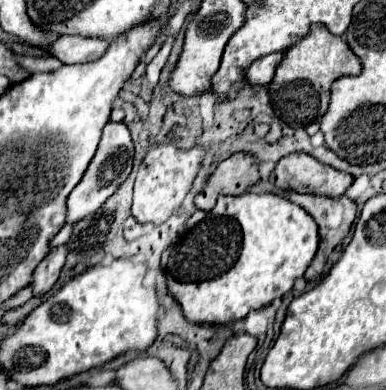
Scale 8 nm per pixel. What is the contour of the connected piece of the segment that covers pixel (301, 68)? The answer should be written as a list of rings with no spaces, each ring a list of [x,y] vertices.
[[[314,25],[310,33],[298,43],[292,45],[284,61],[278,65],[274,79],[268,85],[270,101],[276,115],[294,129],[304,129],[306,125],[320,121],[330,105],[330,87],[342,75],[360,75],[362,63],[350,51],[350,45],[328,31],[326,25]]]

